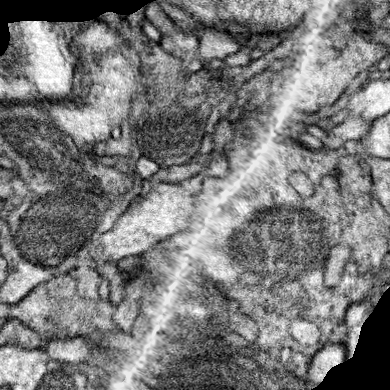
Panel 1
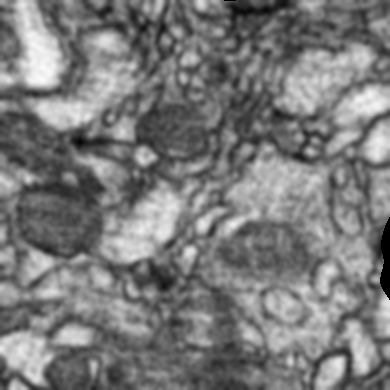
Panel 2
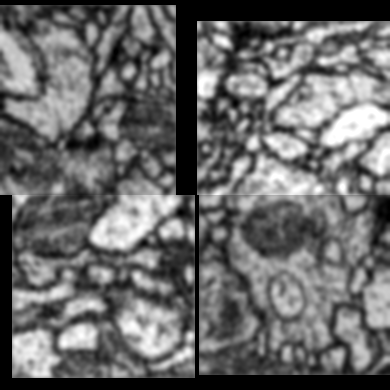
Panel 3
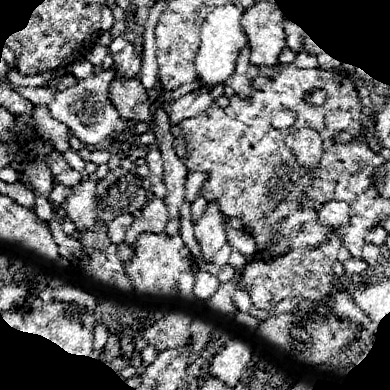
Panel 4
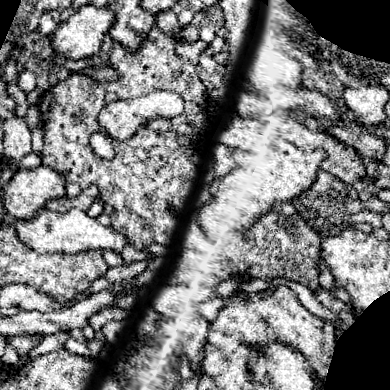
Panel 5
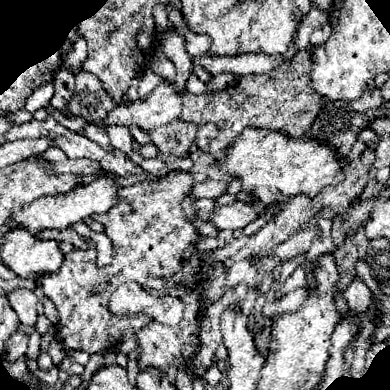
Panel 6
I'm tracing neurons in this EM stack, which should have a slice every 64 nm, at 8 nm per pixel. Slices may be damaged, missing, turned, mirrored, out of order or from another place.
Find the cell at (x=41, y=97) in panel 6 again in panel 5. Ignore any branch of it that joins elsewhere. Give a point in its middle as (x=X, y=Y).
(x=73, y=346)

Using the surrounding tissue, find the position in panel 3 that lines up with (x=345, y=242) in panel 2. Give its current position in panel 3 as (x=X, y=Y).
(x=347, y=219)

